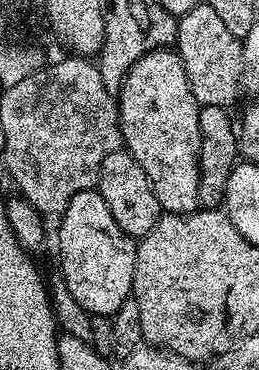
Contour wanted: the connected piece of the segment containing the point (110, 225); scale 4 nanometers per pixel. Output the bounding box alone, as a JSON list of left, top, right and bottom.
[58,189,135,315]

